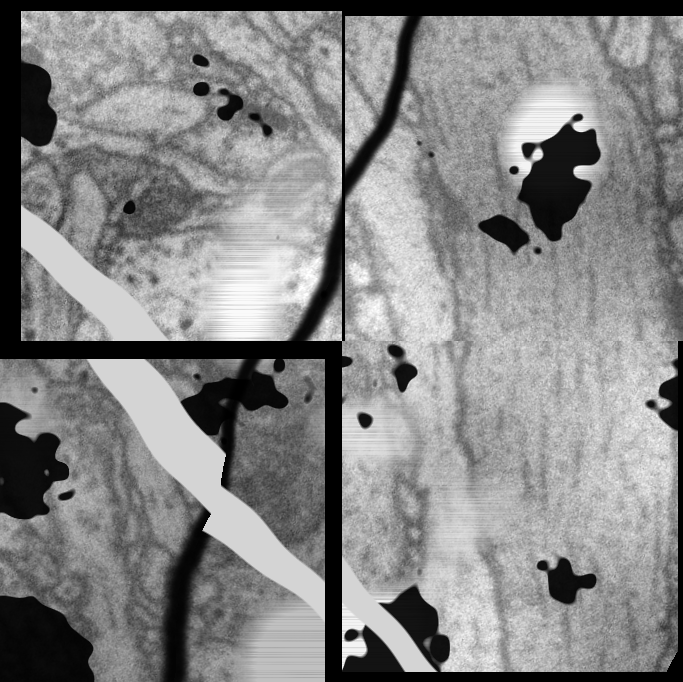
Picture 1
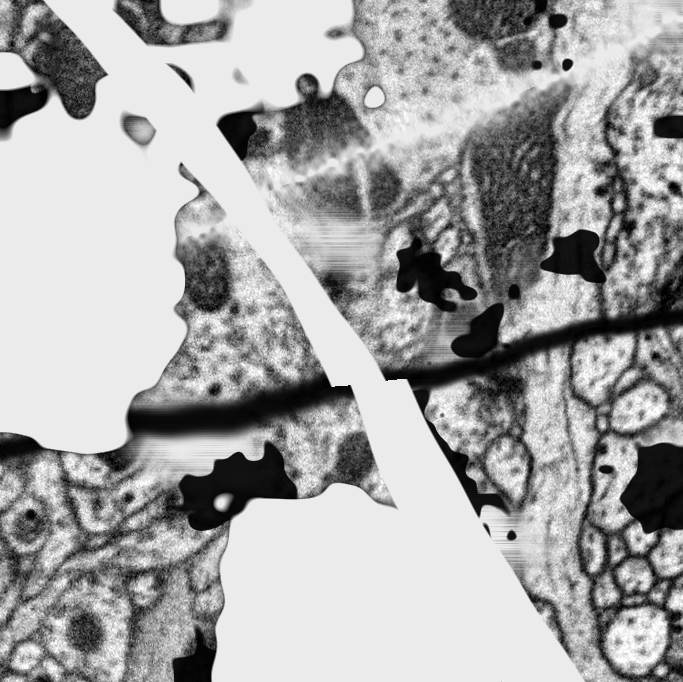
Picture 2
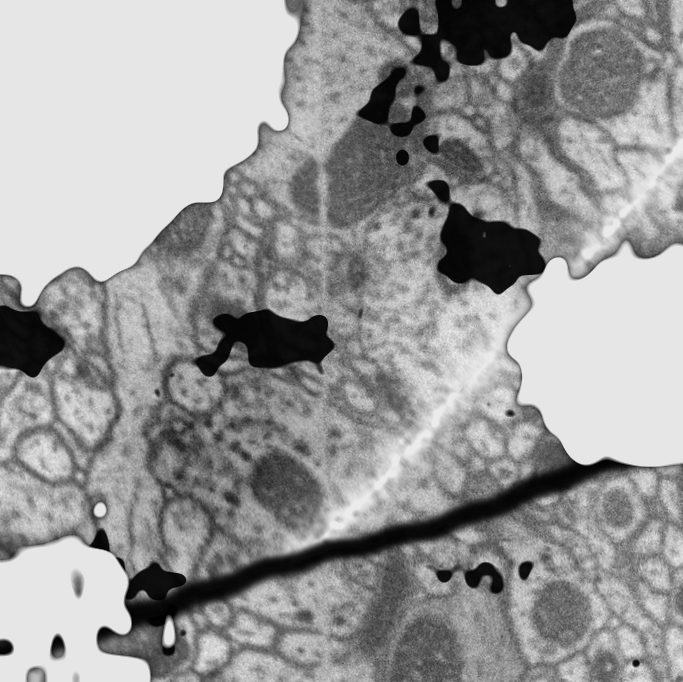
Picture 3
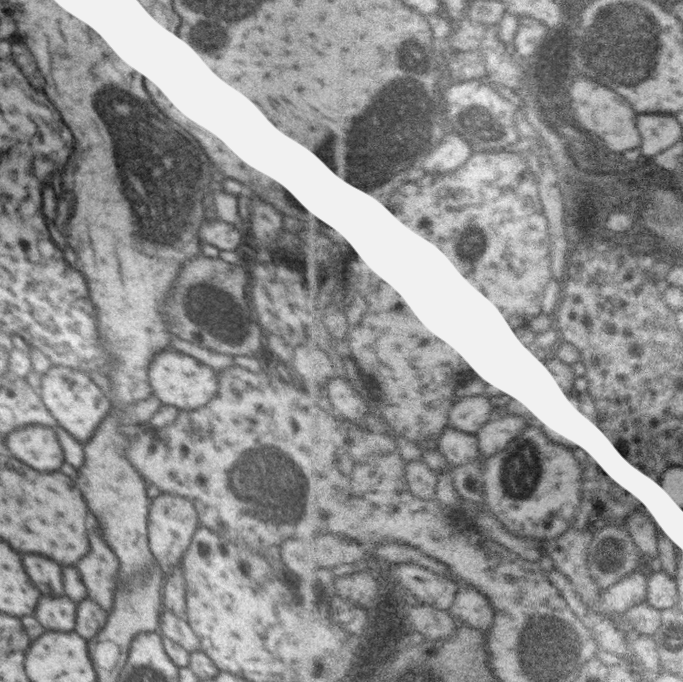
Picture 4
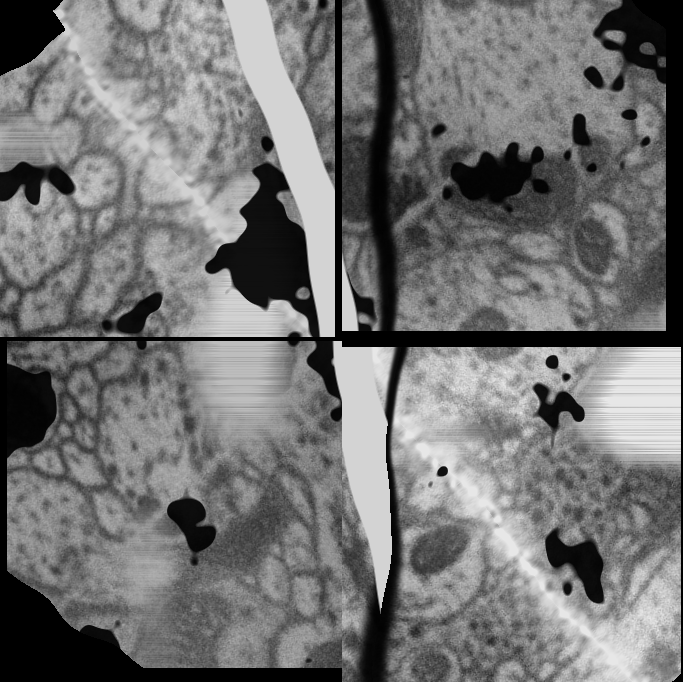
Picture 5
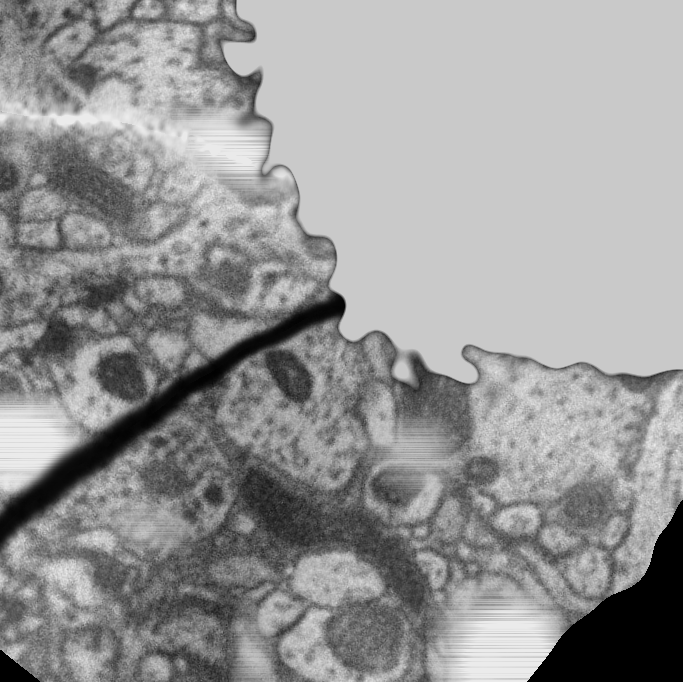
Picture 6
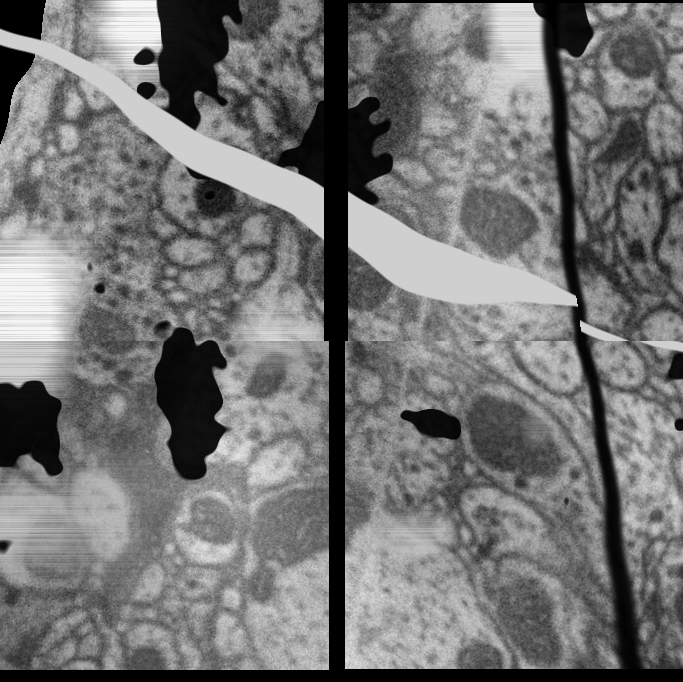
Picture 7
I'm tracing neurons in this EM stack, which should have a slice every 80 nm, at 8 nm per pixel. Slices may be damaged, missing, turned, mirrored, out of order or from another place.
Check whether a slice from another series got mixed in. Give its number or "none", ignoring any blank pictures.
1

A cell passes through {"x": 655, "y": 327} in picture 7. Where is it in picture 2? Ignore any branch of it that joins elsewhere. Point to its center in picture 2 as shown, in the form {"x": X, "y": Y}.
{"x": 643, "y": 406}

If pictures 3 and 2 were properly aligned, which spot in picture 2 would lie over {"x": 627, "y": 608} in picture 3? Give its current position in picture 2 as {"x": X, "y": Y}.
{"x": 24, "y": 624}

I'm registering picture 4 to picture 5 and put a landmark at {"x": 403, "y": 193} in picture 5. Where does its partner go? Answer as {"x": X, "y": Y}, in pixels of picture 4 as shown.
{"x": 291, "y": 249}

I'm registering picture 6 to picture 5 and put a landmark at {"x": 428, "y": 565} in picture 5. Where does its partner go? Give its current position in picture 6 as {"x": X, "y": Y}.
{"x": 110, "y": 377}

